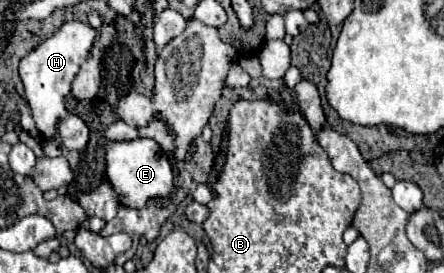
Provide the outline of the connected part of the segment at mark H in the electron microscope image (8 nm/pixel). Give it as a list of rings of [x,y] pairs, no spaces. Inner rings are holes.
[[[65,21],[51,37],[43,39],[31,53],[21,59],[19,75],[25,85],[25,97],[29,101],[37,129],[45,139],[55,135],[55,127],[69,111],[65,109],[65,99],[71,93],[71,81],[77,75],[81,63],[87,59],[91,45],[97,37],[97,29],[83,21]]]

